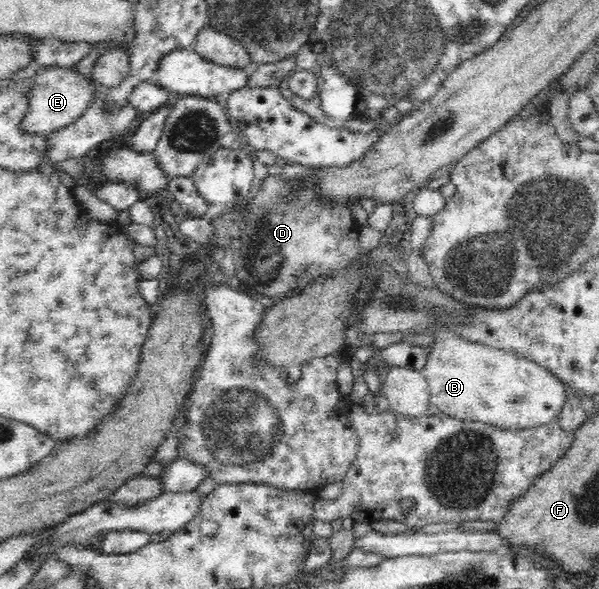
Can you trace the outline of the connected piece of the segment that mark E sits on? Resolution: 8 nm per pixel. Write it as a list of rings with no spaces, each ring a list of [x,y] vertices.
[[[40,67],[30,81],[31,95],[28,110],[20,122],[20,131],[28,134],[48,135],[55,130],[72,124],[94,98],[96,85],[92,85],[84,75],[65,67]]]

